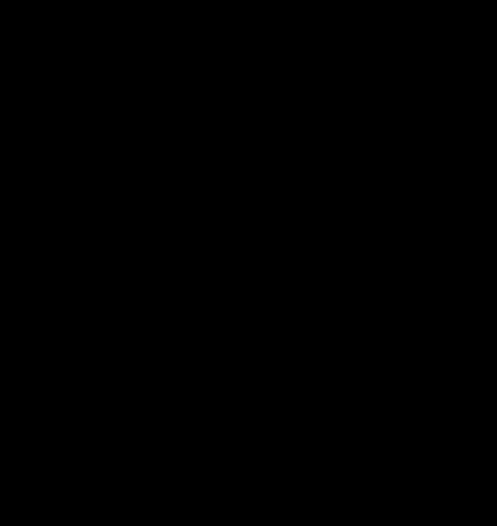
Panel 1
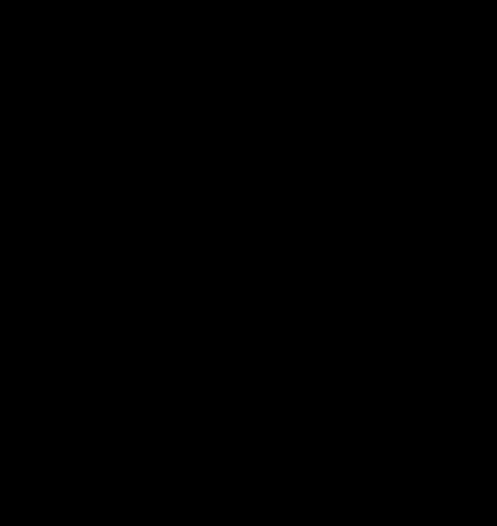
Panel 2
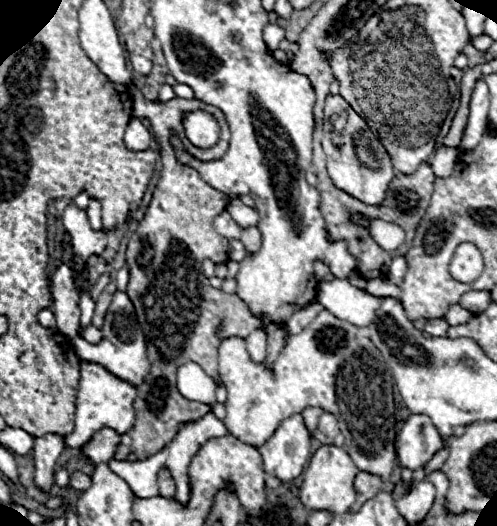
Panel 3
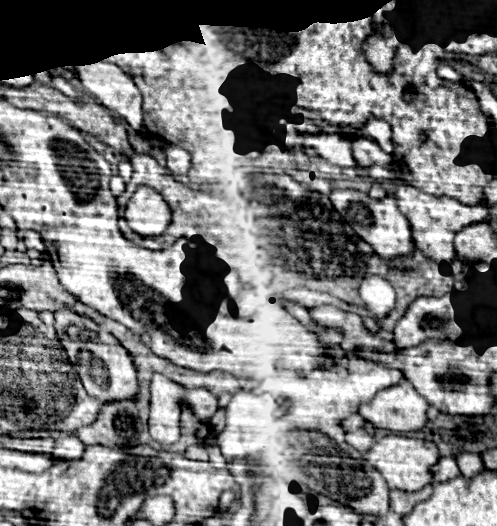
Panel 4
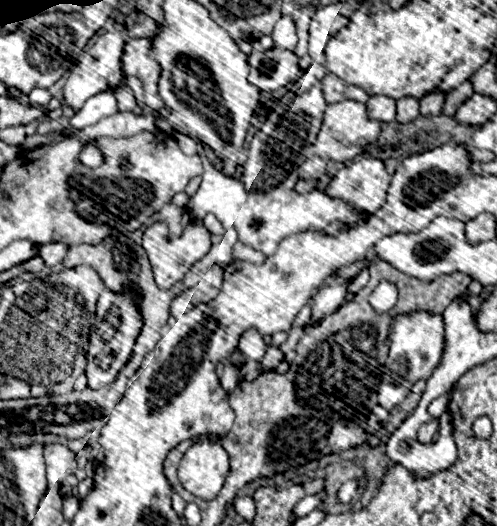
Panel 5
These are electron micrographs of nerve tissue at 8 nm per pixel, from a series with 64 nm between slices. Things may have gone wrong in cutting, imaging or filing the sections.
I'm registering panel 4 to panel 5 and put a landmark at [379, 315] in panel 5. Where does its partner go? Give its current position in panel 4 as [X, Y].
[365, 279]

